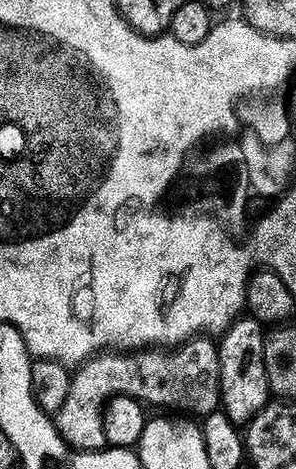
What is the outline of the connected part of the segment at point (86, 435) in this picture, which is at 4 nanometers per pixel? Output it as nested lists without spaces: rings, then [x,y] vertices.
[[[200,335],[178,347],[104,351],[84,361],[74,370],[66,403],[53,417],[63,442],[76,451],[108,448],[103,412],[115,397],[132,397],[144,406],[160,405],[163,411],[178,411],[195,419],[205,419],[211,413],[220,412],[222,381],[218,344],[210,336]]]

